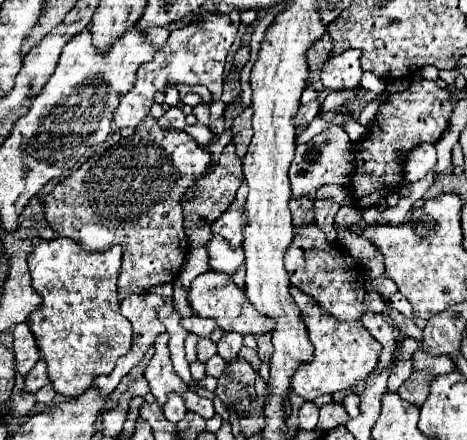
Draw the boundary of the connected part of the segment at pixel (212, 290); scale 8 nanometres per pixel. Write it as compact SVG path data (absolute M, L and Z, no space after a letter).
M219 271L201 273L191 283L189 305L191 305L191 309L197 315L213 319L223 331L235 331L235 333L241 333L241 335L255 335L255 337L259 337L263 333L273 331L273 327L275 327L273 319L263 317L261 313L257 313L257 309L247 301L245 293L235 287L235 283L231 281L231 277L225 275L225 273L219 273Z

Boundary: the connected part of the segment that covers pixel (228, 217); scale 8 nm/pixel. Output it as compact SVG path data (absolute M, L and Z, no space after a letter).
M243 181L231 207L225 211L225 215L221 215L221 219L217 219L217 223L213 223L211 235L221 235L229 243L229 247L241 247L241 243L243 243L245 195L247 195L247 187Z

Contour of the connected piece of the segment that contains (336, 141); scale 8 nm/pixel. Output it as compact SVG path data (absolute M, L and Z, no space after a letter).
M339 125L327 127L323 133L313 137L309 143L297 145L293 163L289 165L289 181L291 181L291 197L299 199L303 195L313 195L325 183L347 185L353 171L353 143L345 137L345 129Z

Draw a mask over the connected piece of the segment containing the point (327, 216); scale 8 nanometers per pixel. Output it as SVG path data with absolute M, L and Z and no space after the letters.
M317 199L315 201L315 225L321 227L325 237L333 243L337 241L337 233L333 229L333 217L339 211L339 205L331 199Z

